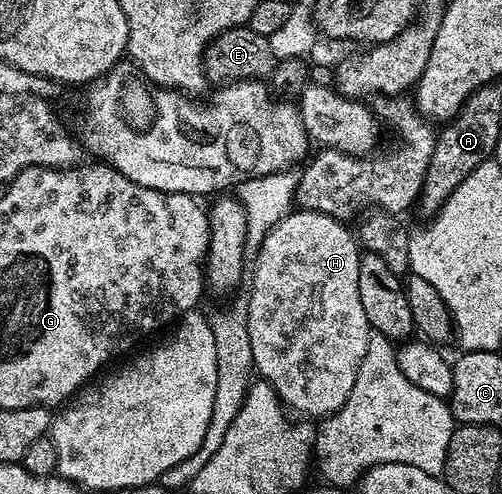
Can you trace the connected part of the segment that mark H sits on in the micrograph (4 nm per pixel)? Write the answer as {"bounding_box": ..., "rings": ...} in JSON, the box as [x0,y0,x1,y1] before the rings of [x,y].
{"bounding_box":[246,210,369,418],"rings":[[[293,210],[289,212],[278,226],[274,226],[266,234],[259,248],[255,249],[256,265],[252,268],[252,289],[248,292],[248,308],[246,307],[246,319],[248,322],[248,341],[252,351],[252,362],[255,371],[273,388],[280,398],[285,409],[297,412],[297,417],[323,418],[331,416],[350,398],[350,390],[354,388],[354,382],[358,376],[358,370],[362,366],[362,358],[366,358],[366,342],[368,341],[369,326],[366,318],[366,310],[362,310],[362,298],[358,298],[358,262],[362,255],[361,245],[347,223],[343,220],[336,220],[321,212],[306,212]]]}

